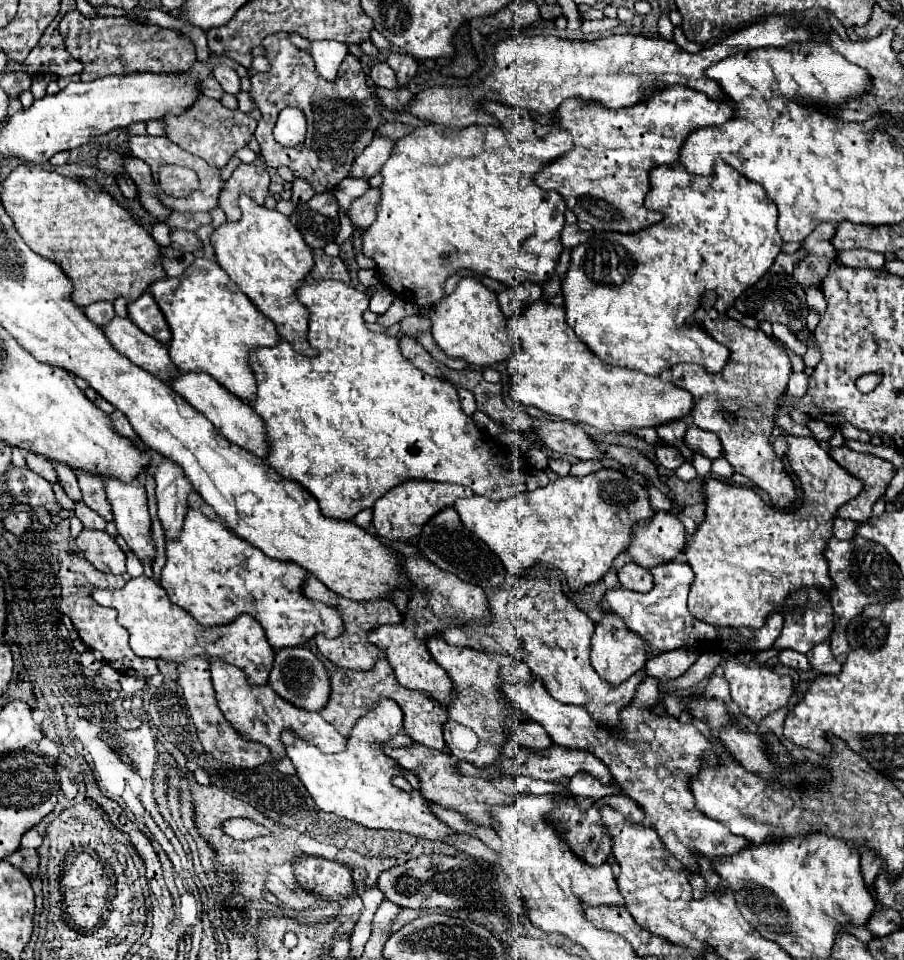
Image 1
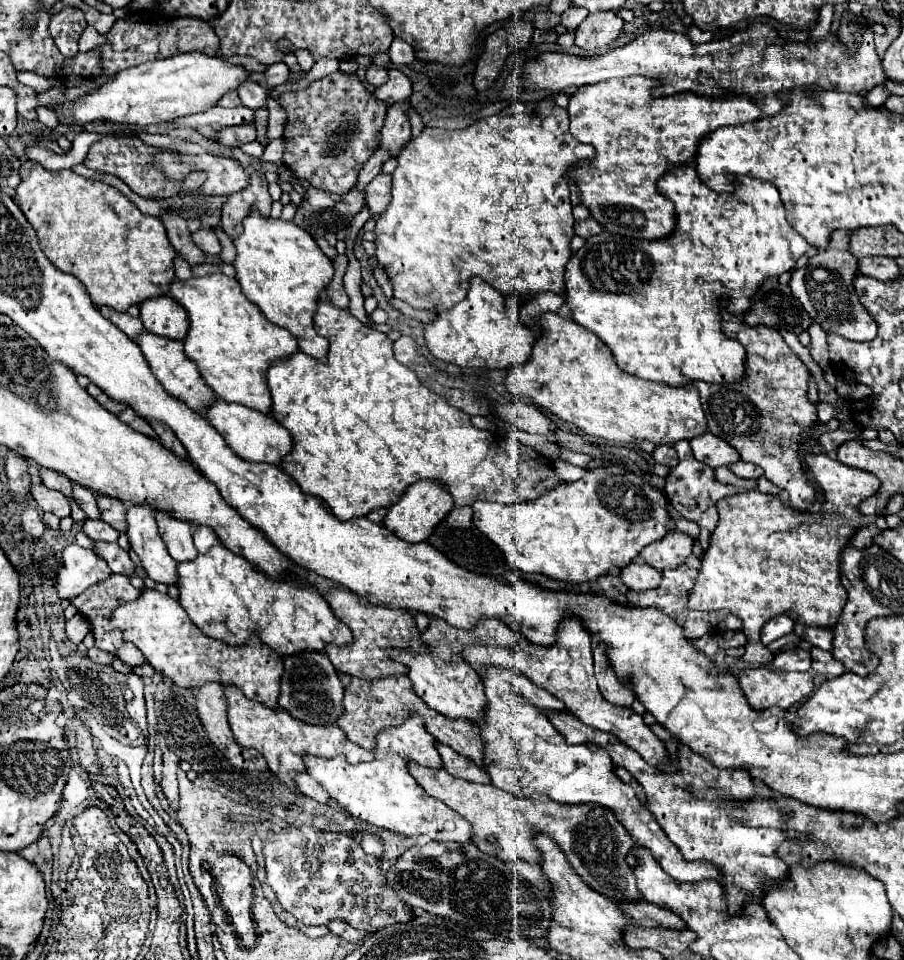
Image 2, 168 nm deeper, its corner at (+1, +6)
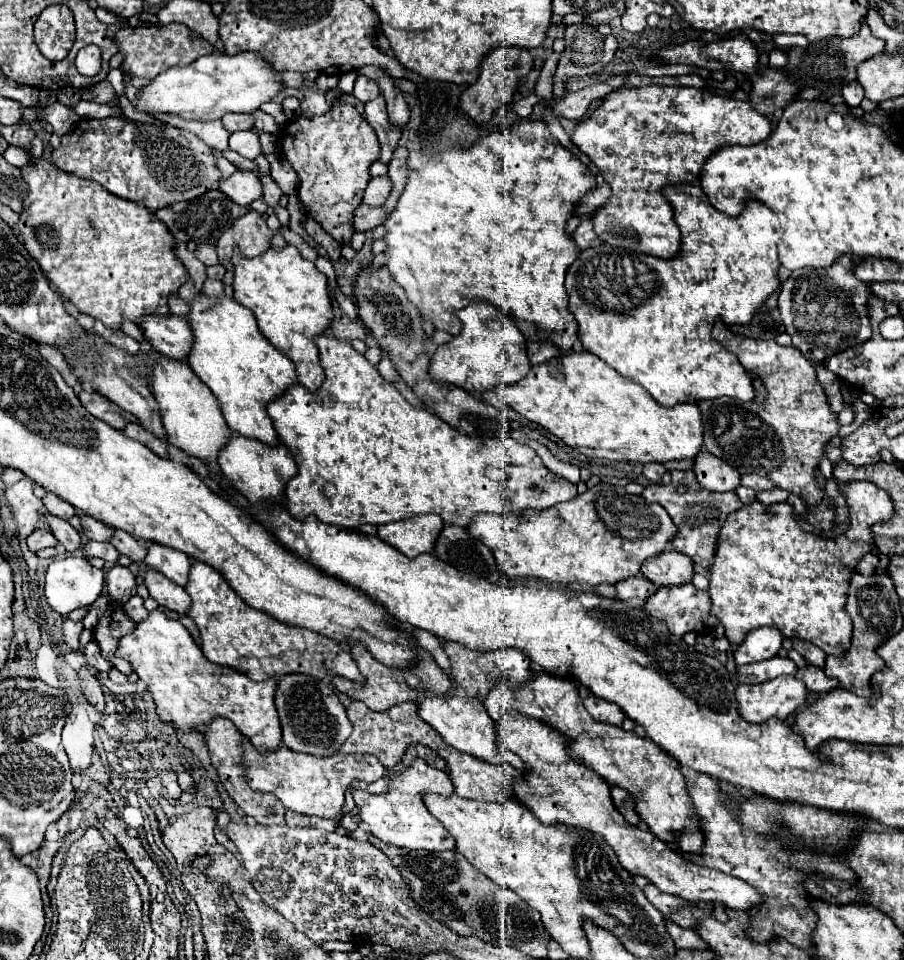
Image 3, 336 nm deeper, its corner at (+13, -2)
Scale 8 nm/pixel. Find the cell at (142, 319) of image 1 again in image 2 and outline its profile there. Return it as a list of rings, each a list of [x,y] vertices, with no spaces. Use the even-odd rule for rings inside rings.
[[[157,296],[141,302],[141,322],[147,332],[163,338],[185,338],[185,310],[177,306],[169,296]]]

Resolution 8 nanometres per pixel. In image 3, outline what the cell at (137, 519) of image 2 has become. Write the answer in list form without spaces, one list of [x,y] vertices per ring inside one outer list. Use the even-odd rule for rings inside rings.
[[[147,572],[145,576],[145,584],[147,590],[151,594],[151,598],[155,598],[159,602],[159,606],[169,608],[177,614],[187,614],[191,608],[191,598],[185,592],[185,588],[177,586],[175,582],[169,582],[169,578],[165,578],[161,572]]]

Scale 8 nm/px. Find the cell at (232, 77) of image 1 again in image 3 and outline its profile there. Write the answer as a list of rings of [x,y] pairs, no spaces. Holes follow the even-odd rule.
[[[257,110],[255,112],[255,128],[259,128],[261,132],[267,132],[267,134],[277,134],[279,132],[279,126],[275,124],[273,116]]]

